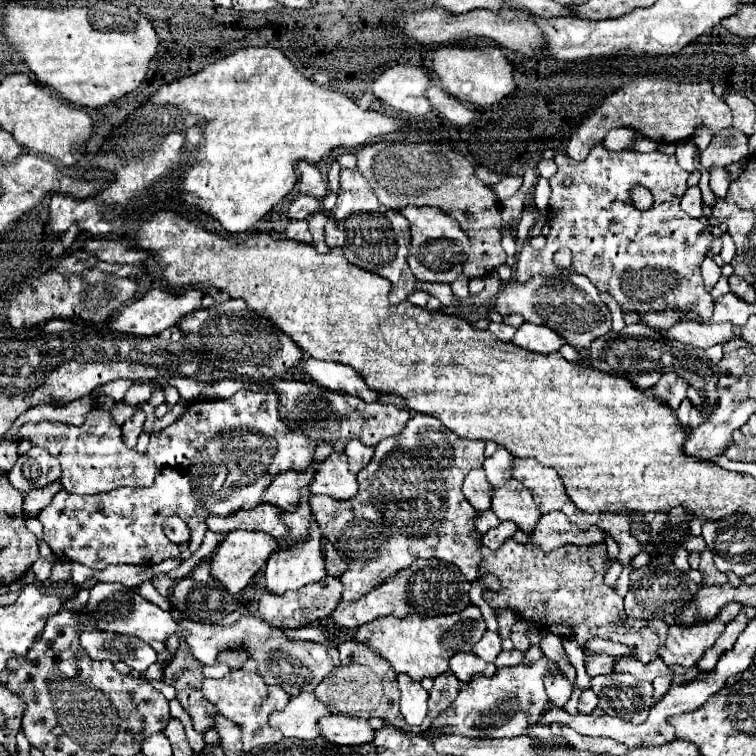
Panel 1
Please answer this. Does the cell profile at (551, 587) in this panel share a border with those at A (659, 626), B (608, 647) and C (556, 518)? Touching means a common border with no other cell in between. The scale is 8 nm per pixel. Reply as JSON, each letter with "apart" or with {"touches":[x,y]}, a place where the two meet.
{"A":{"touches":[654,632]},"B":{"touches":[610,641]},"C":{"touches":[562,545]}}

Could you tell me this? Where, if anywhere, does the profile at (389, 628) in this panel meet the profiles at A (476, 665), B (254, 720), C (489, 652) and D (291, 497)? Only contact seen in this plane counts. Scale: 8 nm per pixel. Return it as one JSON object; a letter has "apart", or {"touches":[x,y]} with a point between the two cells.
{"A":{"touches":[457,653]},"B":"apart","C":{"touches":[478,640]},"D":"apart"}

